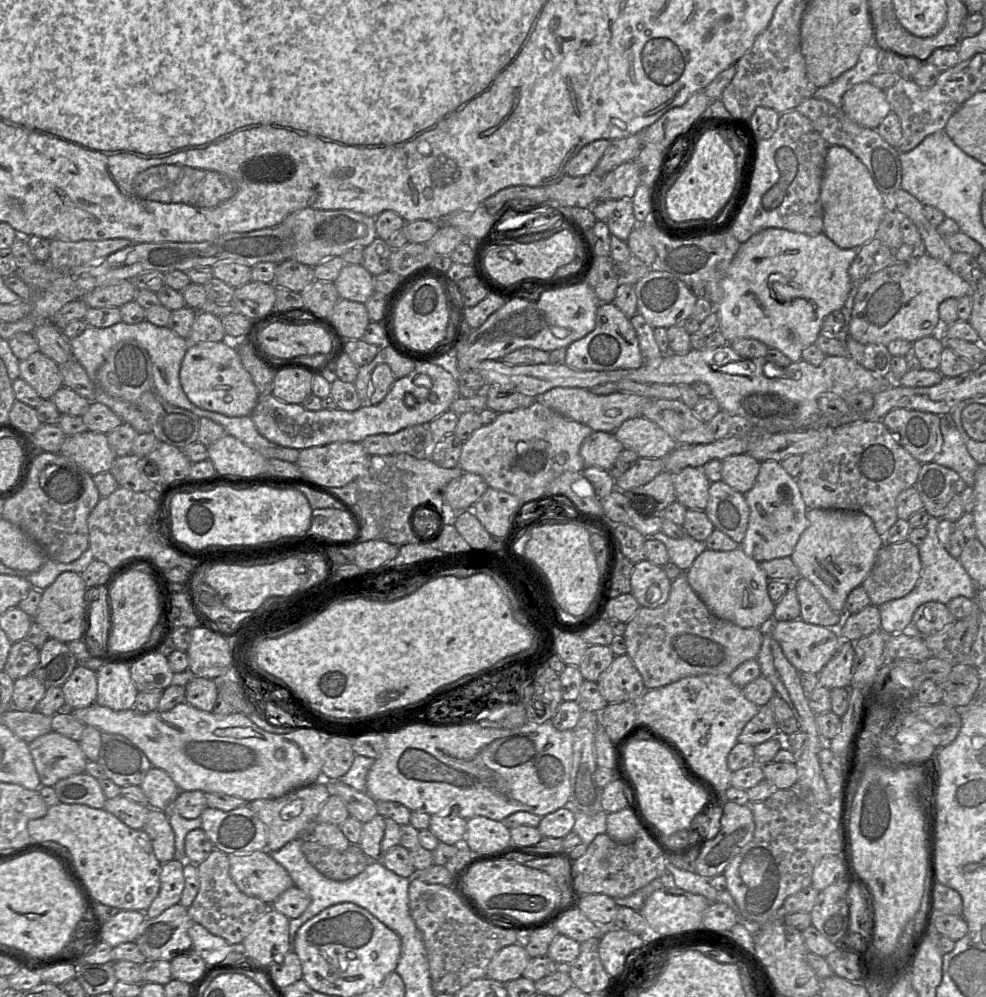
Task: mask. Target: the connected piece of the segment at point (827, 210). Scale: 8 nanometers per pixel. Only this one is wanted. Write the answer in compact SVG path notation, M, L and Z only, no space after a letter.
M829 146L820 188L823 233L839 248L859 249L876 237L886 212L886 198L875 186L867 167L847 148Z

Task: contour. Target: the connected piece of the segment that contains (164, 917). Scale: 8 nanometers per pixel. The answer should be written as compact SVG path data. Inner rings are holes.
M176 903L157 917L146 917L134 942L146 960L171 961L180 953L192 949L188 930L193 923L188 908Z

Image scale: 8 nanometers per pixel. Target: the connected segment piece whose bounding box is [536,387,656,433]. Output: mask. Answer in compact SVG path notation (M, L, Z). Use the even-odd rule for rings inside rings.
M556 387L556 388L552 388L548 390L544 394L536 398L536 400L539 400L543 405L545 405L549 409L553 410L554 412L558 413L559 415L563 416L564 418L568 420L572 420L572 421L575 421L575 422L578 422L578 423L581 423L581 424L584 424L590 427L593 430L593 432L603 431L603 432L613 433L625 420L635 418L635 417L642 417L642 411L649 407L649 405L651 404L651 401L656 400L656 399L651 399L648 397L644 397L644 396L640 396L640 395L632 394L628 392L615 392L609 395L596 395L596 394L593 394L589 389L572 388L572 387L565 387L565 388Z

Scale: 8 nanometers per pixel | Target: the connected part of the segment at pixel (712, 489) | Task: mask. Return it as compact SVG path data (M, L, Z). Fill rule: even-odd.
M722 480L710 483L705 514L714 528L740 544L746 534L750 508L745 495Z

